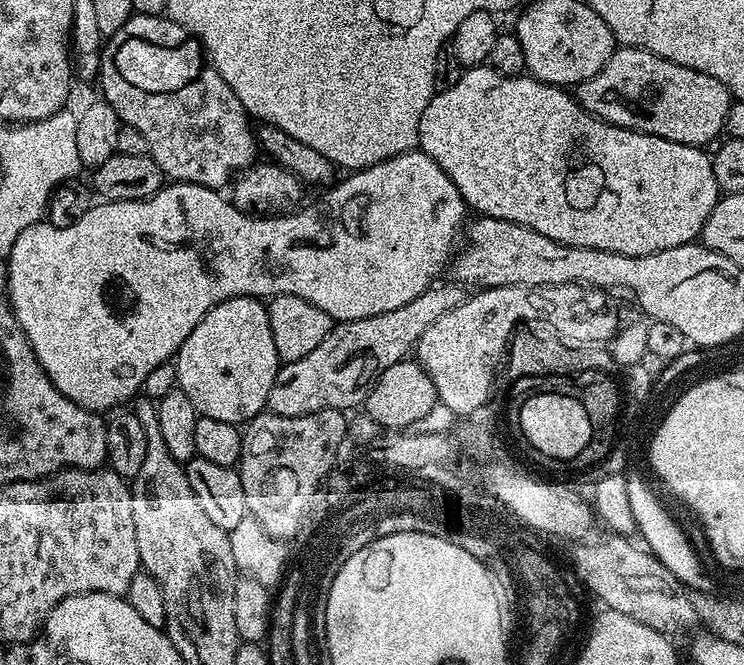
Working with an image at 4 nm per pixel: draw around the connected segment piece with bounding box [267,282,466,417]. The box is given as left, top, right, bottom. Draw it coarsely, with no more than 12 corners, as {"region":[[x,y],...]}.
{"region":[[437,282],[414,302],[337,323],[281,363],[267,411],[363,405],[466,292]]}

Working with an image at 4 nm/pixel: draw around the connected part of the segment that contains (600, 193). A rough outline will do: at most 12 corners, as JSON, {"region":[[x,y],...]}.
{"region":[[490,66],[419,151],[473,213],[566,246],[691,244],[703,147]]}

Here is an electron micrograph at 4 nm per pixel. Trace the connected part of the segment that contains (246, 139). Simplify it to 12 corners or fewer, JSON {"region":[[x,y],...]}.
{"region":[[144,26],[102,48],[98,85],[169,181],[223,189],[257,163],[253,121],[202,61],[194,112],[146,112]]}

